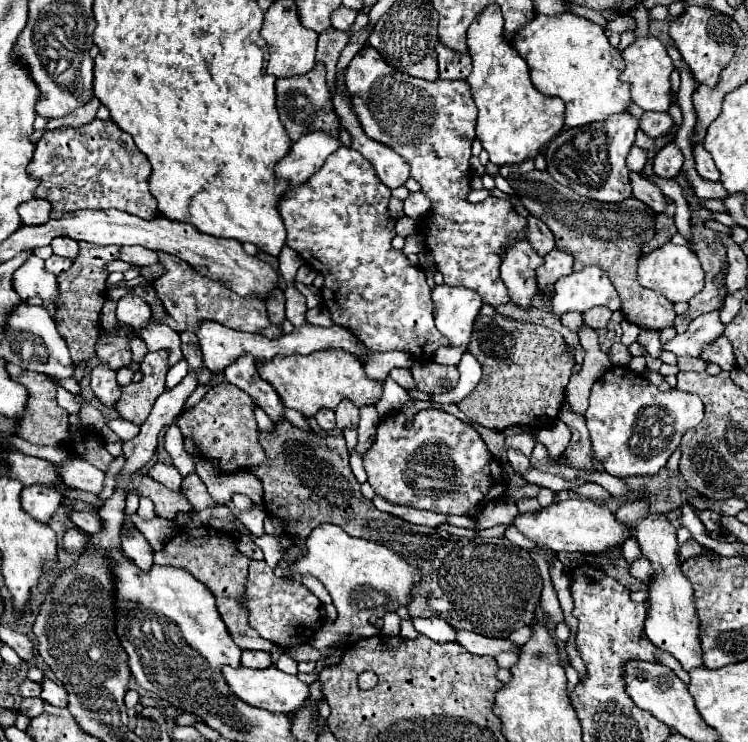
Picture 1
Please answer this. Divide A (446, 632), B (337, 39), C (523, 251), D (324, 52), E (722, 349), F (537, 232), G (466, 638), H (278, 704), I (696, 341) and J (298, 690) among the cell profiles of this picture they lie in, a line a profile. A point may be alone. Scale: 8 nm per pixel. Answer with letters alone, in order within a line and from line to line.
A
B D
C
E
F
G
H J
I

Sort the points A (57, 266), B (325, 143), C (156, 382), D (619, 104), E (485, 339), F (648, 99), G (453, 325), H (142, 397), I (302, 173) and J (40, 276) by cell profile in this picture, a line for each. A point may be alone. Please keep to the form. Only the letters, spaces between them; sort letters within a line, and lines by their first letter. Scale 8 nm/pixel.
A
B I
C H
D
E
F
G
J

